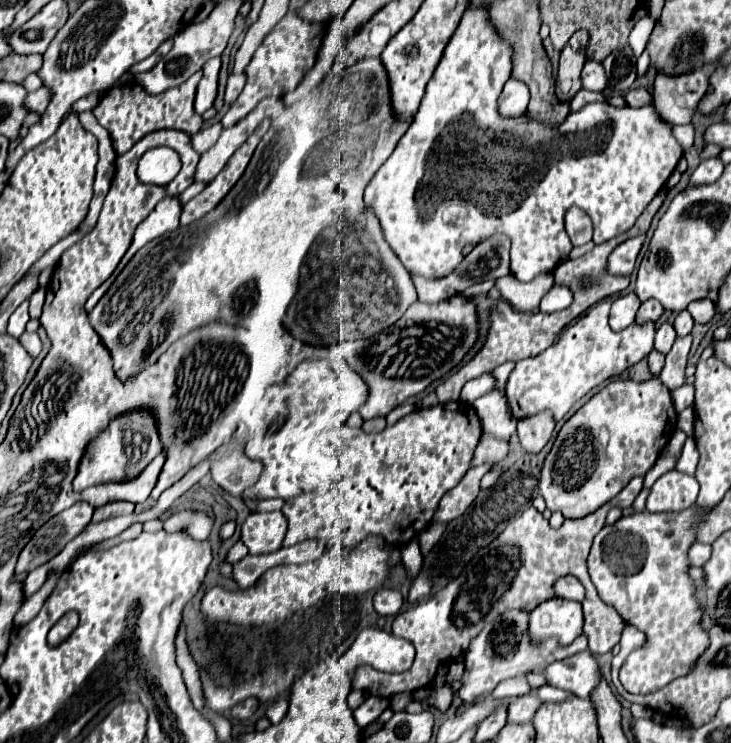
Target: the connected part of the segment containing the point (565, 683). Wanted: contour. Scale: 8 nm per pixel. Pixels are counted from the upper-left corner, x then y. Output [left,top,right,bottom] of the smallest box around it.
[544,650,602,698]

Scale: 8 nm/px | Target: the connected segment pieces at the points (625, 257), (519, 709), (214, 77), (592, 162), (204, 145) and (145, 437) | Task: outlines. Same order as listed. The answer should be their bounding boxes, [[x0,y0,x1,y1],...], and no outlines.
[[608,234,644,274],[508,692,542,724],[194,58,220,114],[364,6,682,282],[192,122,222,154],[72,412,162,490]]

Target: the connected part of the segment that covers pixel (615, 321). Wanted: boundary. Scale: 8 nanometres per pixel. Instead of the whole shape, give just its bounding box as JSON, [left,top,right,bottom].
[610,292,640,332]

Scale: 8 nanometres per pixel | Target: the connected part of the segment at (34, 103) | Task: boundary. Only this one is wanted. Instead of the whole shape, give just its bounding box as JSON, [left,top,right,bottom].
[26,88,50,114]

